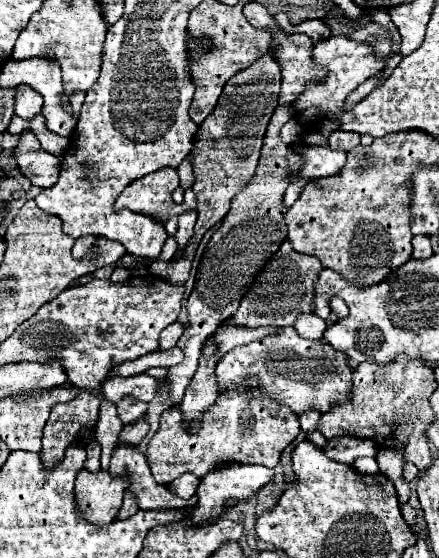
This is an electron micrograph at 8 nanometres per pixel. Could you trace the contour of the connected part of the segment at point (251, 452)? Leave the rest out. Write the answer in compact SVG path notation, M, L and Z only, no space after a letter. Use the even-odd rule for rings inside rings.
M256 387L228 389L228 393L220 393L216 399L216 405L212 405L212 409L208 409L208 413L204 415L200 433L196 433L196 435L184 433L182 421L180 421L180 409L166 409L160 417L160 429L156 431L156 435L152 437L152 441L148 445L146 457L148 457L150 469L154 473L154 479L160 485L168 485L170 481L174 481L176 477L180 477L186 471L196 473L196 477L204 477L204 473L214 469L214 465L218 461L258 463L258 465L274 469L280 461L280 453L284 451L284 447L288 447L298 435L300 435L300 421L296 421L296 417L292 417L292 413L288 413L288 409L276 405L276 401L262 395Z

